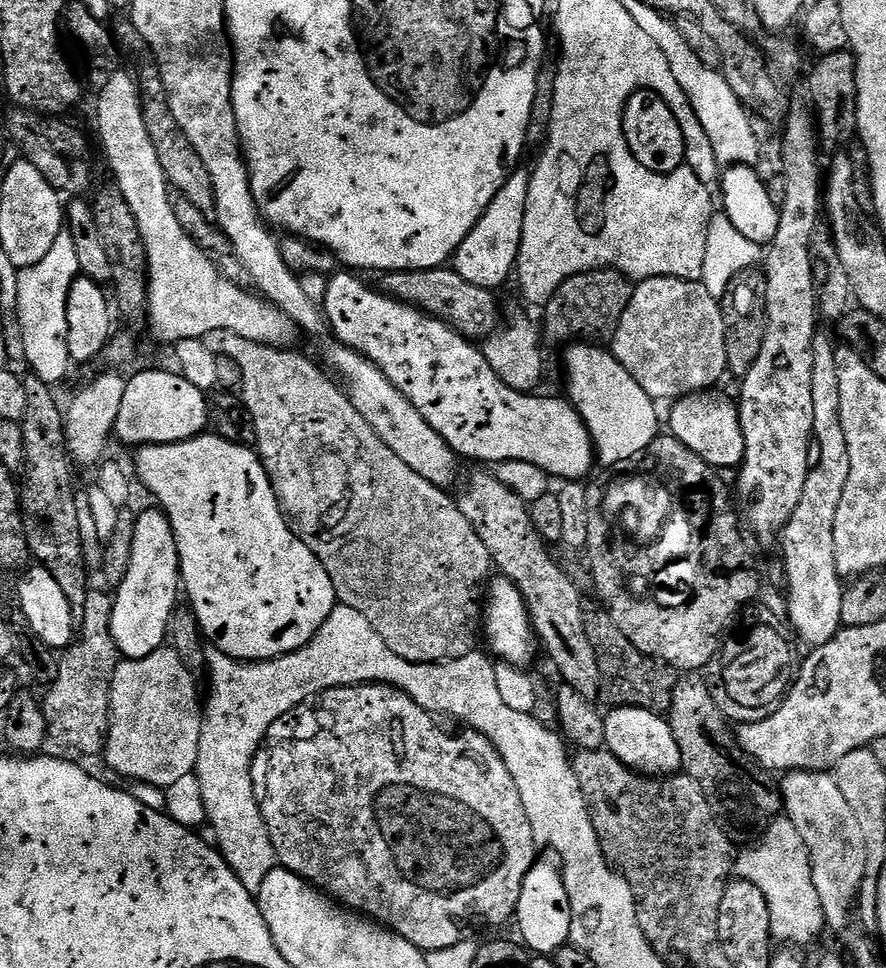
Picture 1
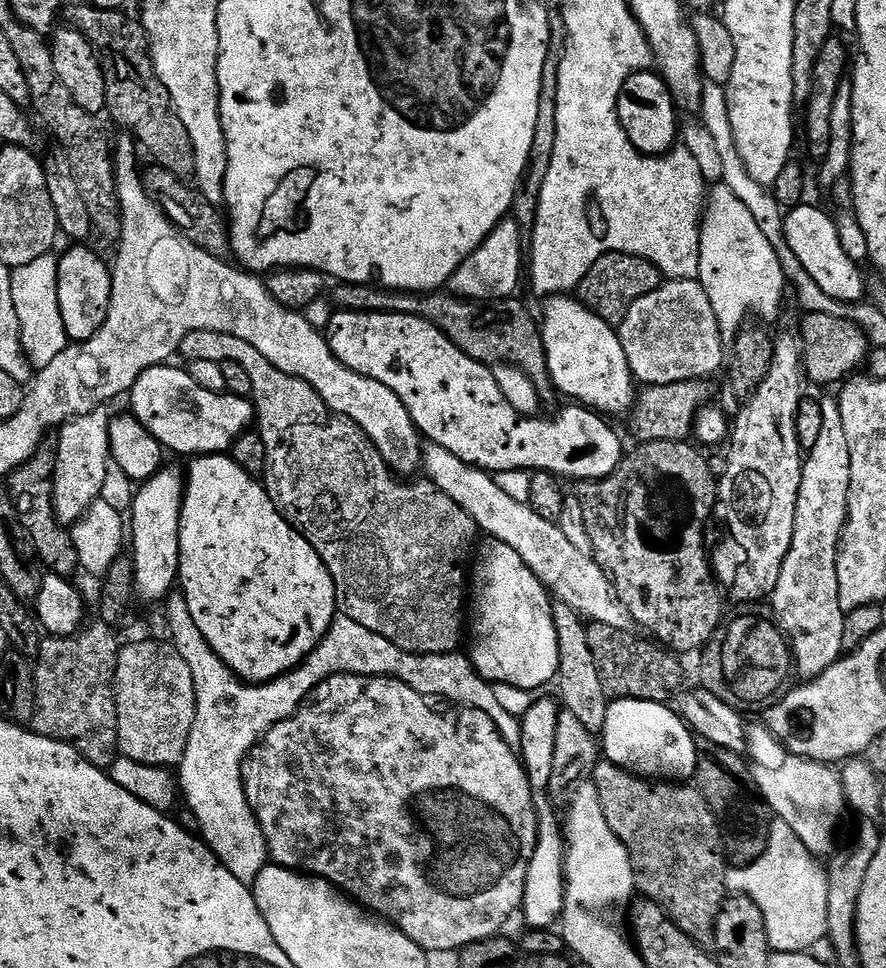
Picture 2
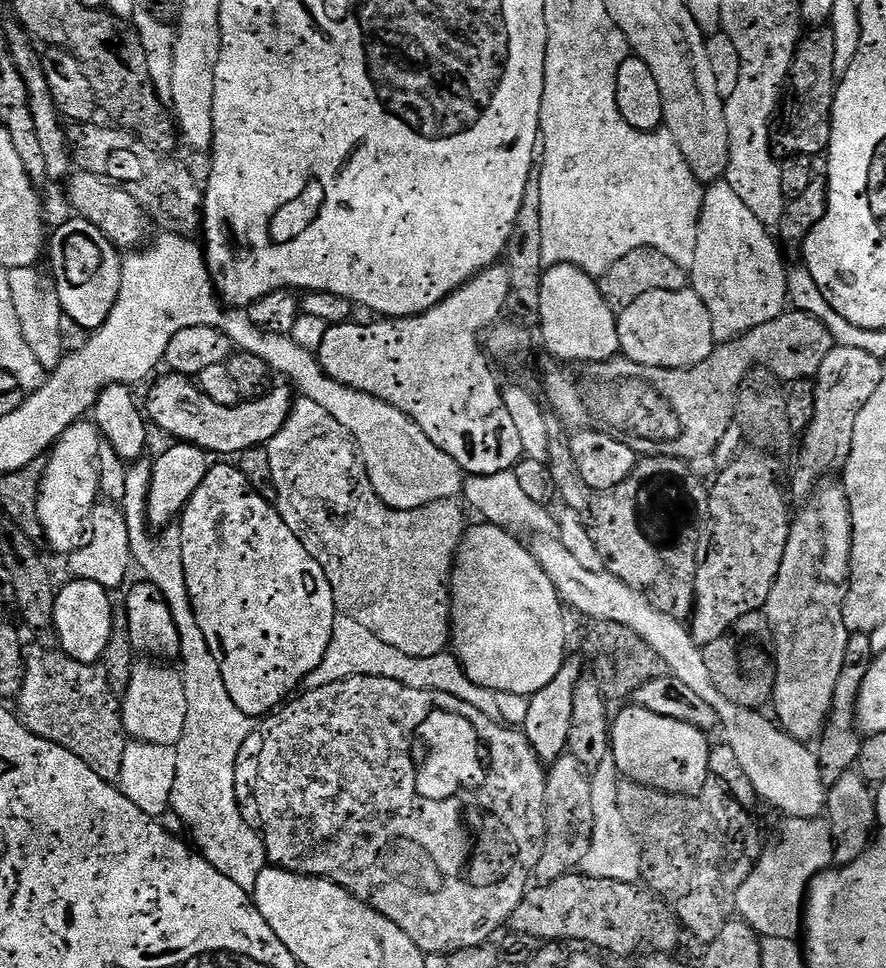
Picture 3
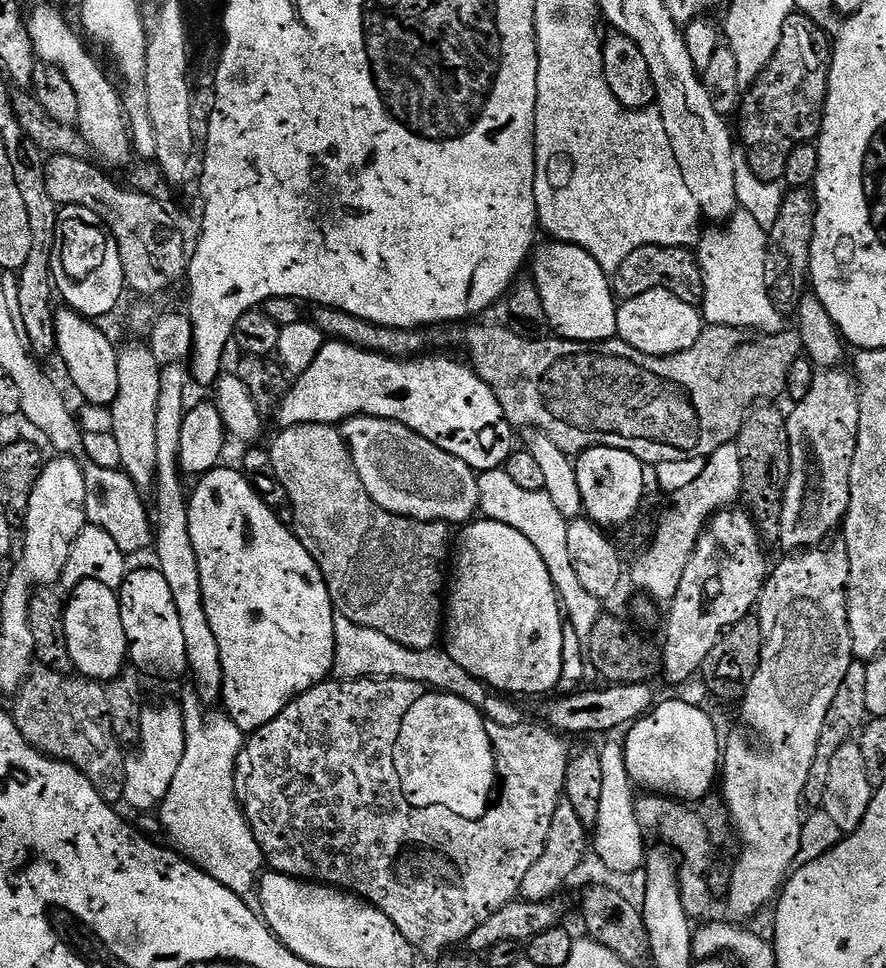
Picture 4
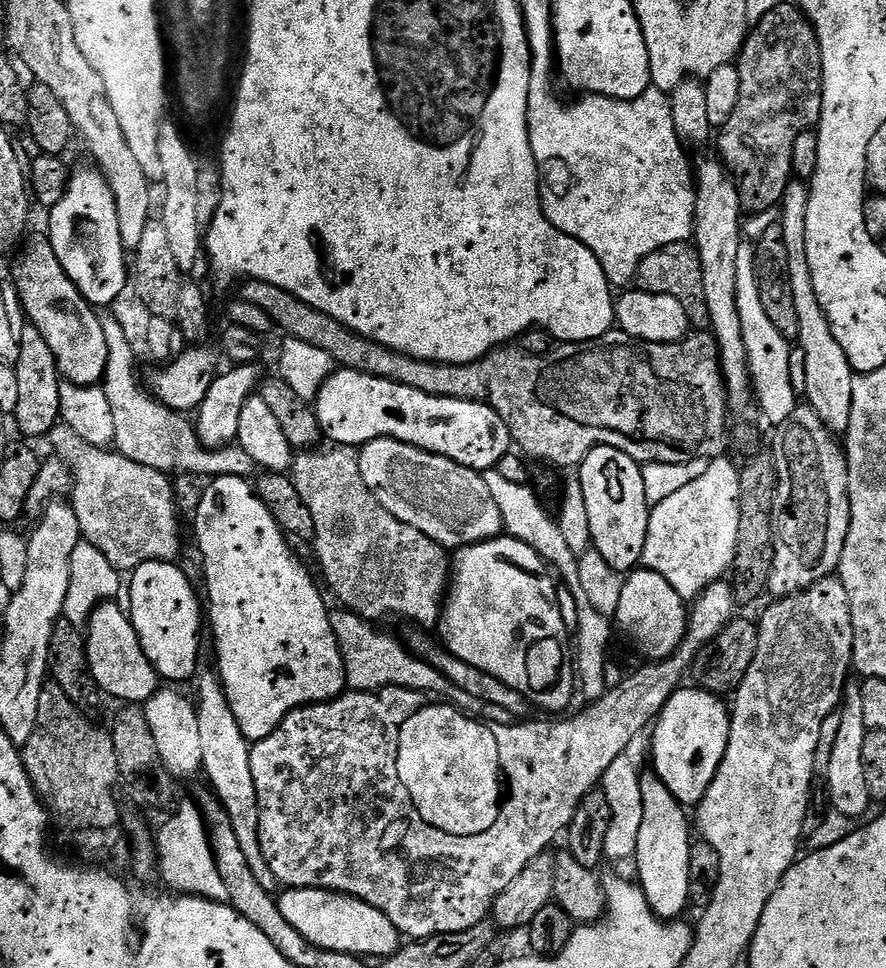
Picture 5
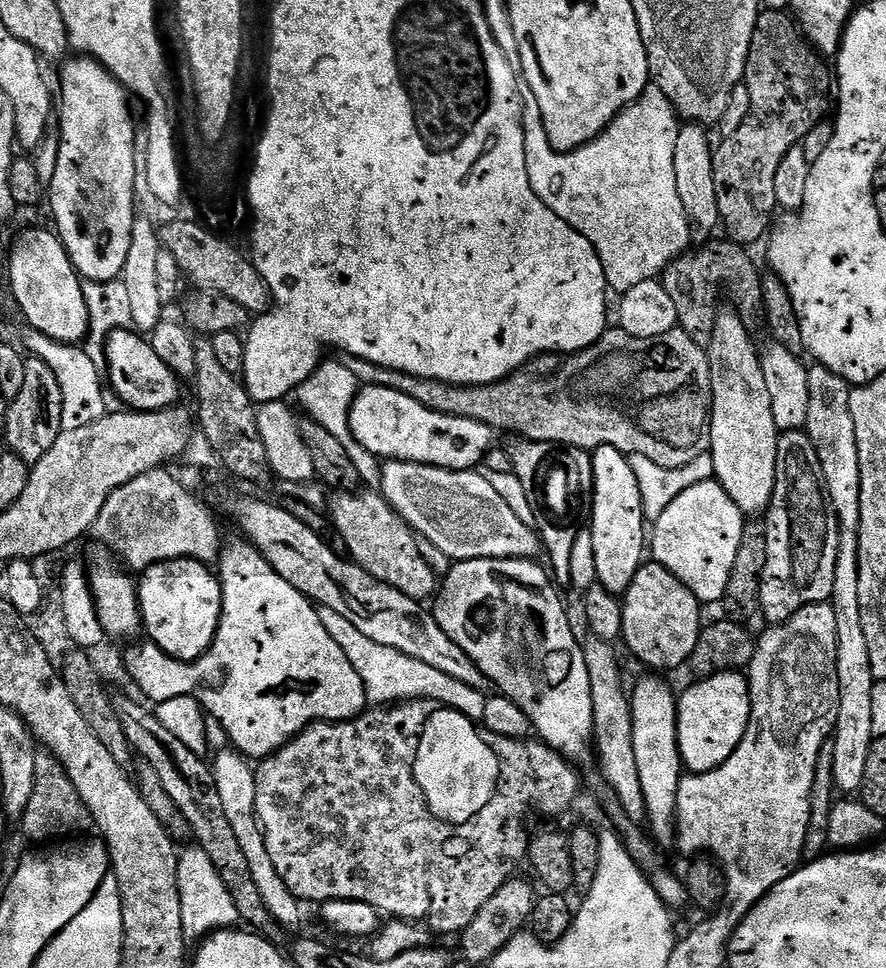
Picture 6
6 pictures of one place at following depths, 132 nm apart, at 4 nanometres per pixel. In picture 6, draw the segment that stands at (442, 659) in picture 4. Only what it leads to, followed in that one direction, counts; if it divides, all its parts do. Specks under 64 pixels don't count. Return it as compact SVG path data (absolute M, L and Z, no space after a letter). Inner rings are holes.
M320 608L319 613L322 626L326 626L326 634L330 634L330 638L342 646L342 654L350 658L350 666L358 670L358 678L362 678L369 705L391 706L406 700L437 700L439 704L458 710L474 721L483 721L485 693L458 682L458 678L442 674L442 670L434 670L434 666L426 666L426 662L418 662L418 658L410 658L398 650L390 650L390 646L378 646L378 642L370 642L362 630L346 622L346 618L342 618L342 614L337 614L335 610Z

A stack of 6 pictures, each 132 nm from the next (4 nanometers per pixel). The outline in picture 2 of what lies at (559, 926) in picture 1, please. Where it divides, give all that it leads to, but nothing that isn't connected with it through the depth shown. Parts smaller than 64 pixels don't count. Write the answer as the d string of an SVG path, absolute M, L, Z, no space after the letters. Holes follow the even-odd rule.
M546 796L536 803L536 849L532 851L530 866L526 870L524 883L524 902L522 917L532 930L548 930L564 914L564 894L566 881L564 879L564 858L566 855L566 832L562 820L556 817L551 808L549 797Z

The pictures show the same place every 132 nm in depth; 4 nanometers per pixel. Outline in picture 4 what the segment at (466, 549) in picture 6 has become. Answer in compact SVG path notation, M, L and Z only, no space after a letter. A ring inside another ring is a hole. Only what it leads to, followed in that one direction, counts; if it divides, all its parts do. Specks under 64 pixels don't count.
M355 416L344 421L342 425L344 440L352 449L352 461L362 478L362 486L386 510L399 516L409 516L412 520L440 520L449 526L464 526L480 512L480 495L478 494L478 476L462 458L454 458L454 454L446 454L434 442L422 438L422 434L414 434L406 426L393 420L383 420L373 416Z

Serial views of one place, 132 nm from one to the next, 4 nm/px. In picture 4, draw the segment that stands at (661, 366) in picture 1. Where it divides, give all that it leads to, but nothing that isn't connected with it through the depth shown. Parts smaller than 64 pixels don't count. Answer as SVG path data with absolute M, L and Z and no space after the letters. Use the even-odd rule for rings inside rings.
M650 290L638 298L623 301L616 309L616 336L625 340L634 350L651 356L673 356L693 348L700 341L706 321L695 304L682 302L666 290Z

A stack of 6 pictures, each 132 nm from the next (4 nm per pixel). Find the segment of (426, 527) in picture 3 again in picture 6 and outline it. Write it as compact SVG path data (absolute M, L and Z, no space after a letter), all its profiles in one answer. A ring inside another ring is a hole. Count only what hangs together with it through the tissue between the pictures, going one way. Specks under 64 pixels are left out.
M376 490L337 492L330 500L330 524L335 535L342 538L344 552L353 564L362 566L378 582L402 590L410 598L428 602L438 591L438 577L422 558L417 535L388 501Z

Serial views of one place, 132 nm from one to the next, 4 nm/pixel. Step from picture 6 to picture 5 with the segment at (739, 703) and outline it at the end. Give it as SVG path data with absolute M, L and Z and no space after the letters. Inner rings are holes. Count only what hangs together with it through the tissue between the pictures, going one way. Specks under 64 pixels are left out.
M681 686L654 721L651 767L680 804L695 806L706 794L714 774L718 774L718 766L722 766L730 742L732 713L717 693L705 692L699 686L688 687Z

